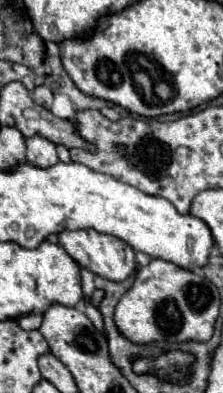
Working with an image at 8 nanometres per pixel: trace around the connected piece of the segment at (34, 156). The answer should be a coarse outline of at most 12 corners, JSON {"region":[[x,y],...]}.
{"region":[[42,135],[26,139],[26,161],[56,165],[58,153]]}

